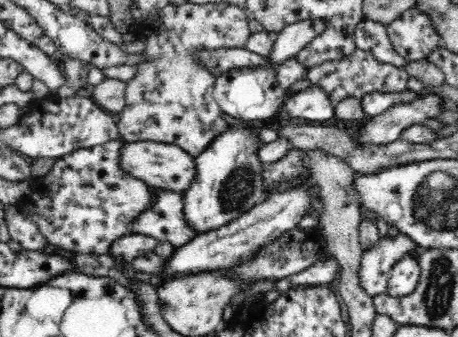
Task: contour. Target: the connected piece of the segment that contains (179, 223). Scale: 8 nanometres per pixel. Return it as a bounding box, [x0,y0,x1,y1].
[132,190,196,248]

